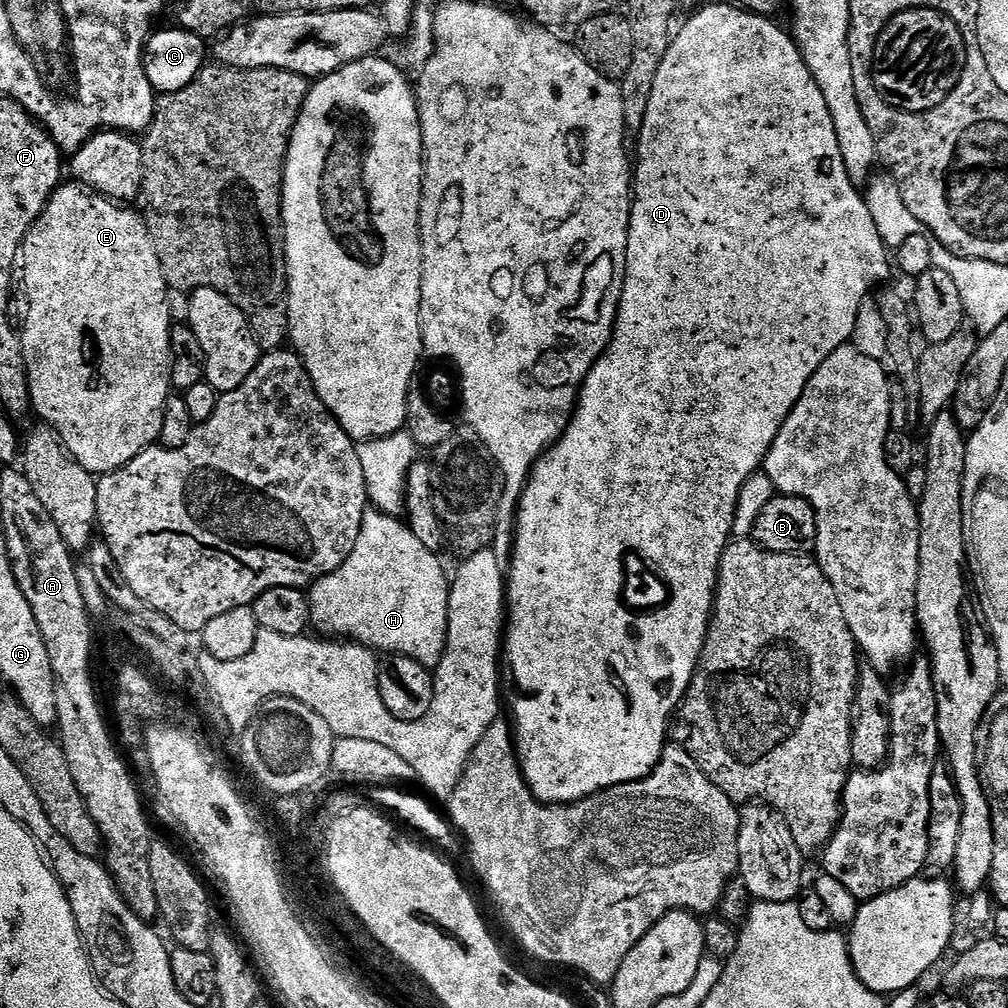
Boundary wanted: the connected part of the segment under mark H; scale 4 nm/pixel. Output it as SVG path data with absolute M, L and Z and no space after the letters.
M369 510L350 558L311 585L311 627L325 637L351 638L377 653L397 652L435 669L446 646L450 583L440 558L418 542L403 519Z

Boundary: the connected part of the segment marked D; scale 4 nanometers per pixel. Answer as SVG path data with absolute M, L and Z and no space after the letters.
M705 3L699 10L693 11L692 16L684 25L679 25L678 31L673 35L666 58L662 58L662 66L658 66L658 78L654 78L654 90L650 90L650 106L646 106L646 118L642 122L638 139L640 145L634 148L634 183L632 185L632 213L630 214L630 230L628 231L628 245L626 246L626 274L624 275L624 289L620 295L620 305L616 311L616 325L612 328L612 340L608 343L603 356L594 362L590 374L586 374L583 386L580 387L580 398L573 412L568 427L563 436L532 465L532 472L528 476L528 484L524 493L520 495L520 503L514 525L514 543L510 563L506 568L506 631L503 633L502 647L502 680L506 685L506 704L512 707L511 719L514 721L514 743L518 759L522 765L524 781L528 789L536 795L543 804L573 804L576 800L585 800L604 788L613 788L626 782L641 780L649 776L654 766L659 762L661 754L666 747L664 731L668 728L668 715L679 709L686 690L694 678L694 670L700 661L704 639L708 633L708 624L712 621L712 607L716 601L716 574L720 570L722 554L726 546L733 539L732 526L736 517L738 494L742 494L742 486L756 472L761 471L766 454L778 438L778 430L782 430L782 422L794 410L798 398L802 398L802 390L806 390L806 382L838 350L843 344L849 343L854 334L854 318L858 318L858 306L869 299L870 293L877 286L883 285L889 278L890 252L882 246L878 227L874 224L874 217L867 206L865 193L846 174L846 162L842 162L842 150L838 150L838 130L834 130L834 118L830 118L830 109L826 106L826 98L814 82L802 54L798 50L796 41L787 31L784 32L776 25L775 19L766 16L756 16L746 9L732 4Z

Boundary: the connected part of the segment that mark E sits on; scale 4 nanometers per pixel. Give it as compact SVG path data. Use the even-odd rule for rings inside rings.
M64 182L53 192L52 197L48 199L48 204L44 208L44 213L36 219L34 226L26 234L24 239L24 247L22 249L22 268L24 264L24 292L28 295L28 313L24 316L24 328L20 332L20 344L24 348L24 365L28 368L28 385L30 386L30 394L32 395L32 412L40 415L40 420L45 425L53 428L62 438L62 442L69 448L70 454L76 459L81 466L88 472L93 474L103 474L105 472L113 472L122 466L126 466L126 462L130 462L134 458L138 458L138 454L142 454L142 450L153 447L160 439L160 431L162 430L162 410L166 406L172 388L172 359L170 358L170 334L172 333L173 320L170 316L169 307L167 306L168 283L162 274L162 262L158 262L158 254L154 250L154 242L150 238L150 230L146 226L143 216L135 207L125 206L123 203L115 200L109 200L107 196L99 195L76 182Z

